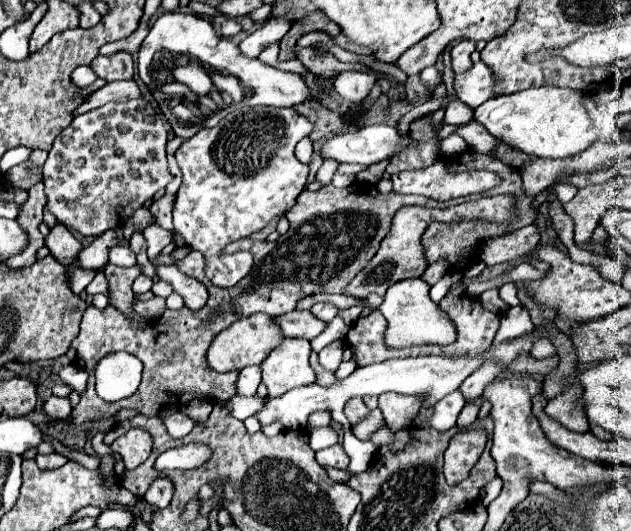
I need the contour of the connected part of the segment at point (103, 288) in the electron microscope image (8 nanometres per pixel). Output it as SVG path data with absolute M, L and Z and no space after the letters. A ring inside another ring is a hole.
M98 272L96 278L94 278L94 280L88 284L88 288L86 288L86 294L88 294L88 296L92 296L92 294L96 294L96 292L102 292L102 294L108 296L108 284L106 284L106 278L104 278L102 272Z

